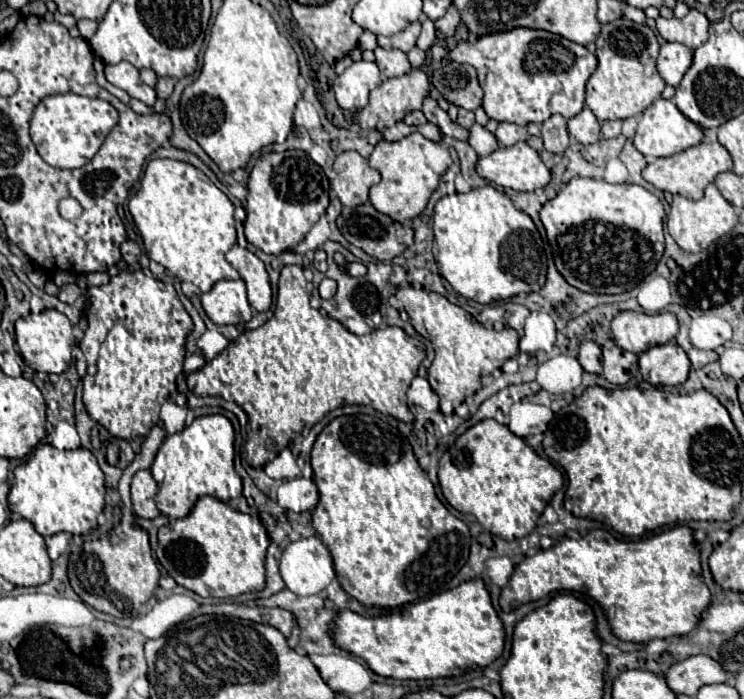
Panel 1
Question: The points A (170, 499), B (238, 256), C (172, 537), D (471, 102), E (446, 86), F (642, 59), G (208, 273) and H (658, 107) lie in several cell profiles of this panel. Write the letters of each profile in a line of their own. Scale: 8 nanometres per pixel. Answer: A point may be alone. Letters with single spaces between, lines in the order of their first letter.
A
B
C
D E
F
G
H

